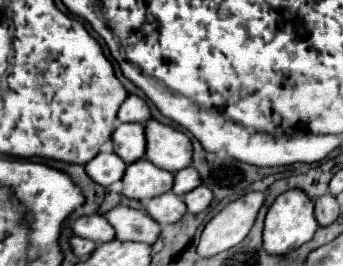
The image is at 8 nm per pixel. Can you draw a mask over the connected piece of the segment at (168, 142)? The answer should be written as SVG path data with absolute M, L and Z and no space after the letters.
M149 120L145 124L145 136L147 136L145 158L157 168L175 174L181 168L191 166L193 146L187 134L183 134L181 130Z

